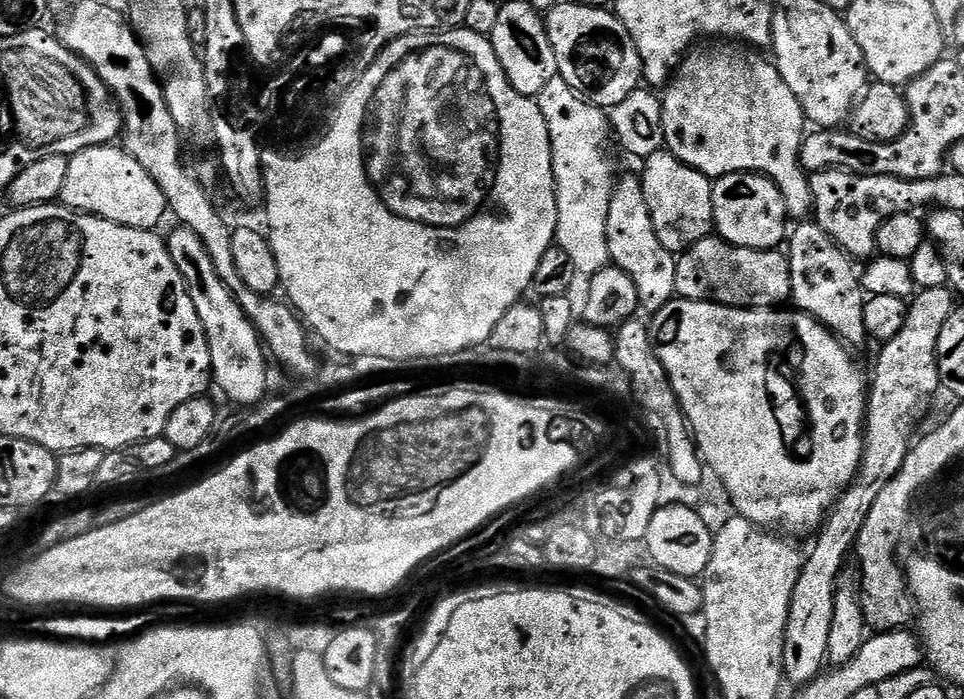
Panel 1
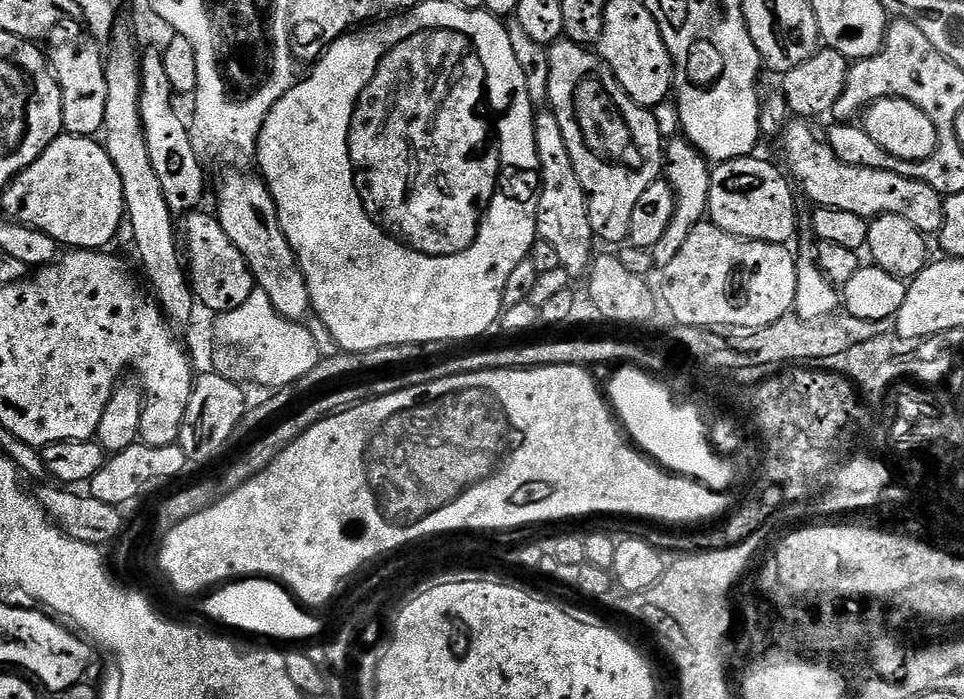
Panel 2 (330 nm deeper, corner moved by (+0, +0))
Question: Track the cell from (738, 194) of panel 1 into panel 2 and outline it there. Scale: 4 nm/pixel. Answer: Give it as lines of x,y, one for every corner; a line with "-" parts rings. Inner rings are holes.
740,156
713,167
708,216
711,223
736,237
785,245
795,234
798,222
793,185
782,170
758,157

